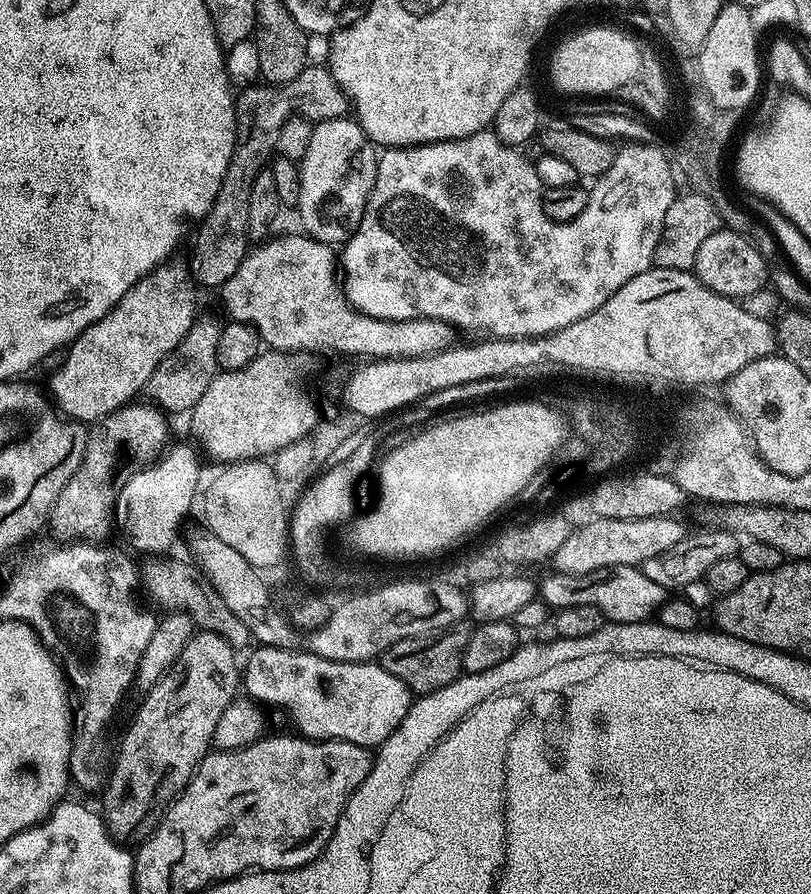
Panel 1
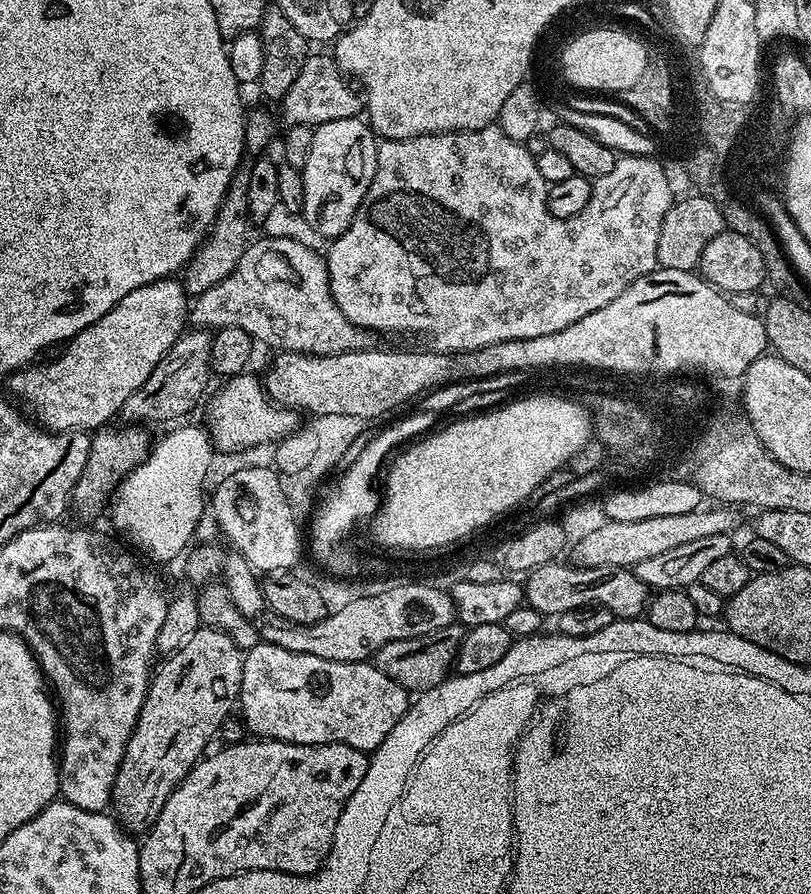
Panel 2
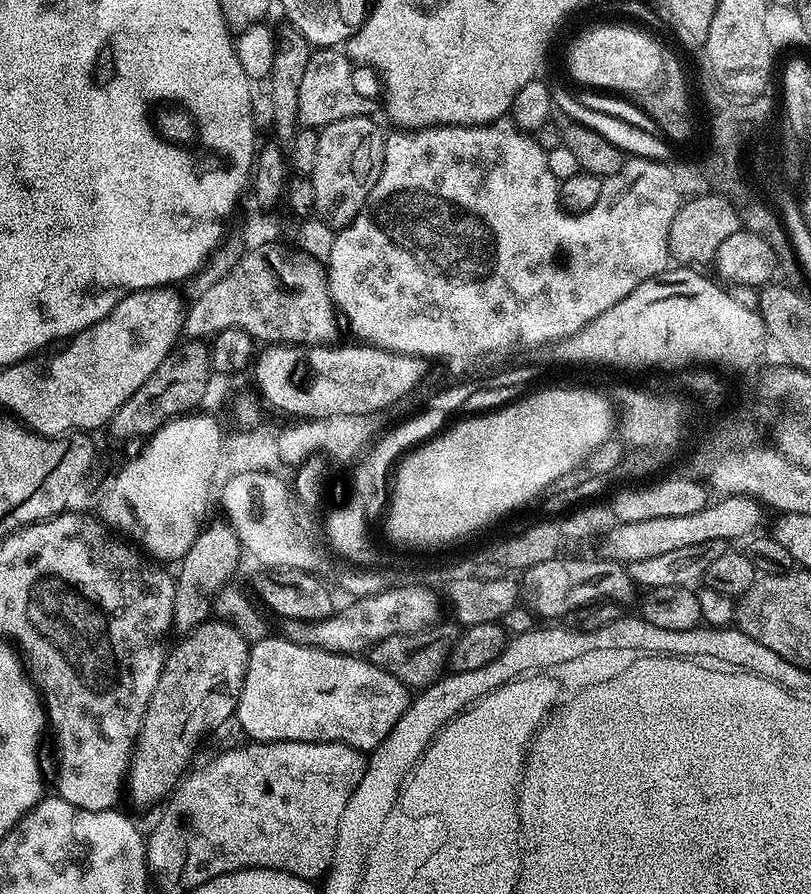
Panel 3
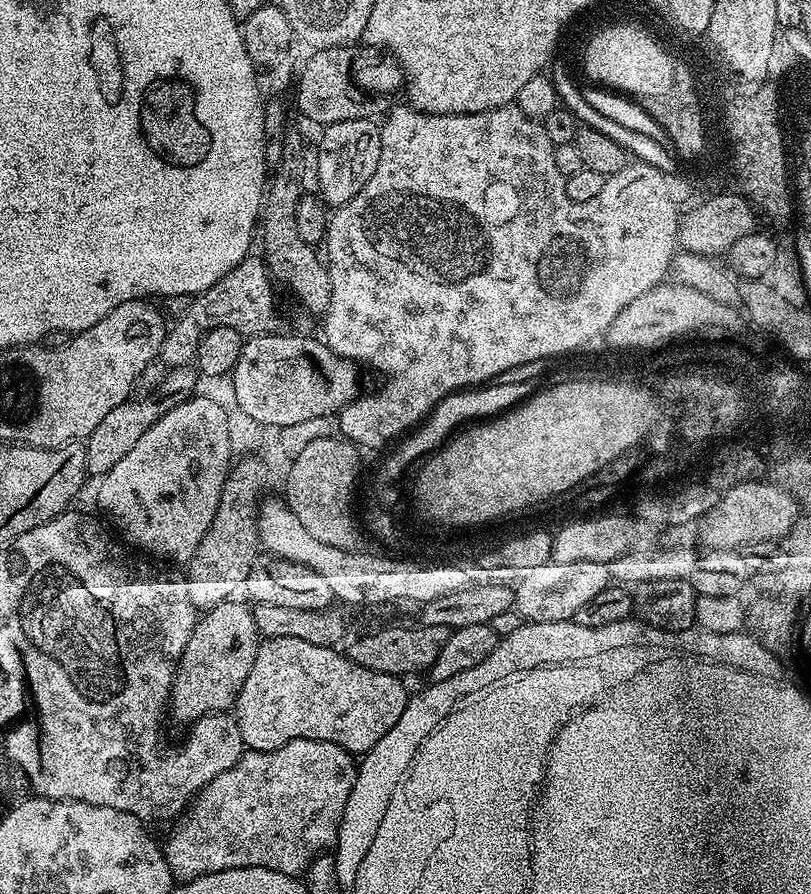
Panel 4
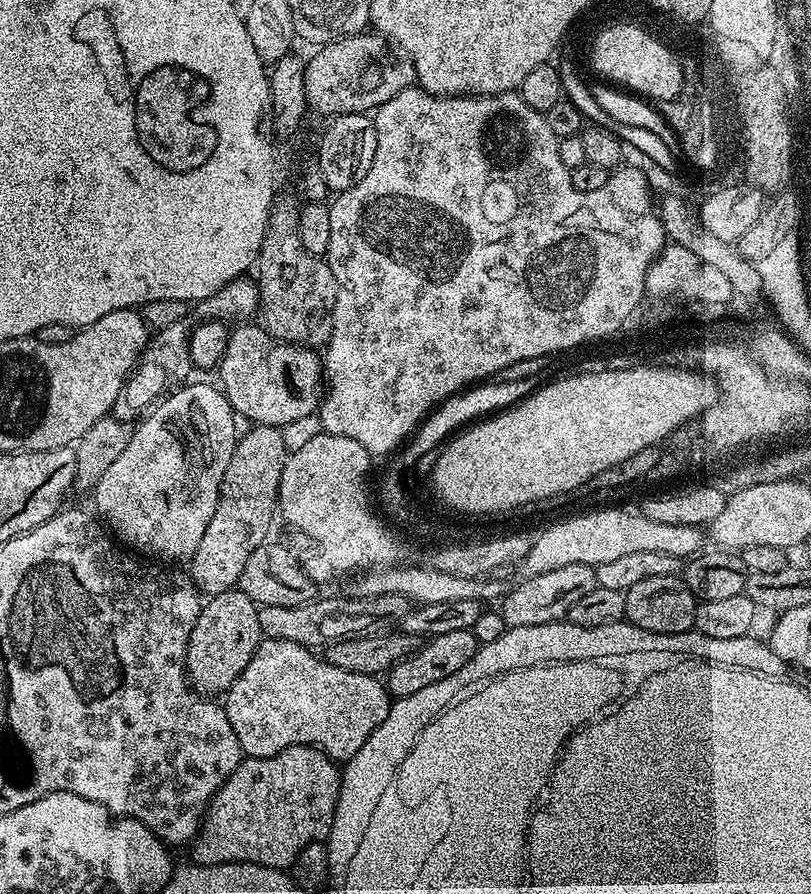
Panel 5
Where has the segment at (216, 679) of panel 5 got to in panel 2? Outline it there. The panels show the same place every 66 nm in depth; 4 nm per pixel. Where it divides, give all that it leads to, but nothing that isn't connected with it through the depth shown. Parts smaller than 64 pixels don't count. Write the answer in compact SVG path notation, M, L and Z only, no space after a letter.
M202 626L194 634L194 638L190 638L190 642L182 646L182 650L173 652L163 663L161 668L159 665L155 669L151 677L144 705L128 739L128 745L112 787L111 811L120 827L132 834L140 831L143 833L151 828L162 806L166 806L172 791L183 782L192 767L200 763L205 755L204 747L207 746L208 739L216 731L217 735L225 727L224 719L231 714L232 708L234 712L240 699L244 652L219 628Z

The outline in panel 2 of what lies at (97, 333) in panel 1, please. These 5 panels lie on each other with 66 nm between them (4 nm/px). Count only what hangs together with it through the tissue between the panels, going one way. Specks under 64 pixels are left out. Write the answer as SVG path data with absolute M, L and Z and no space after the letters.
M165 278L146 286L138 286L138 290L130 290L126 298L122 298L110 311L102 314L98 322L86 326L86 330L67 341L59 358L45 363L45 368L25 366L11 373L6 383L14 395L21 396L32 407L31 415L45 429L99 430L111 421L108 419L115 412L117 415L123 409L124 403L140 389L142 382L146 382L146 378L154 374L154 366L162 362L162 358L172 349L174 342L184 335L189 320L190 297L179 279Z

